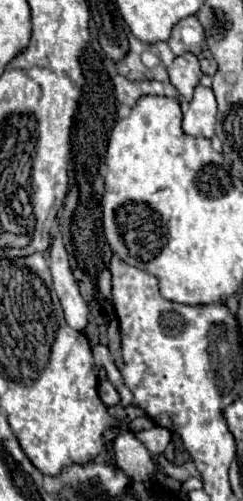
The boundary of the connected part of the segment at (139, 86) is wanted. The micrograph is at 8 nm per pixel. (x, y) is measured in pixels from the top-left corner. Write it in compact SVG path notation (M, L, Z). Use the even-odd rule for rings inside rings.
M115 77L115 95L117 99L127 105L133 107L139 97L143 95L165 95L165 97L177 97L177 91L173 91L171 83L159 83L159 81L129 81L125 77Z

